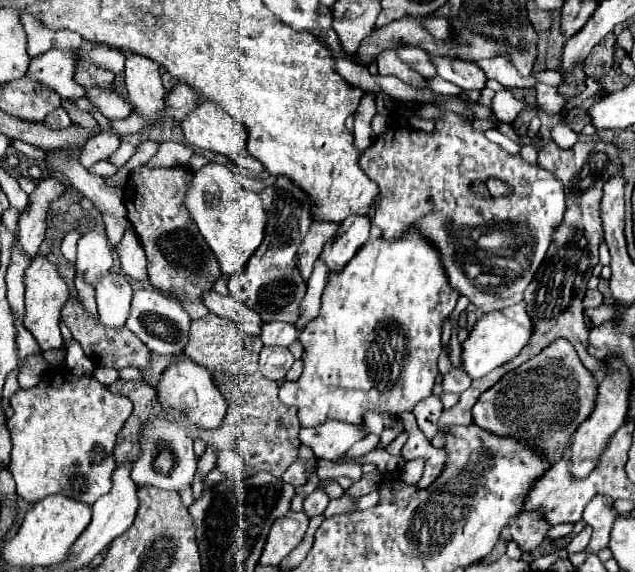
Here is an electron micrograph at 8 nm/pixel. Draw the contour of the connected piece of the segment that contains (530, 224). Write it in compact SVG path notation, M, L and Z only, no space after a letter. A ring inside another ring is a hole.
M443 96L433 98L431 104L437 106L441 114L423 118L419 104L397 100L389 130L379 134L361 154L359 168L381 192L371 224L381 230L387 242L401 238L411 226L419 230L419 234L439 250L449 286L461 296L467 296L481 314L513 306L523 300L523 292L541 266L555 228L563 222L563 184L553 178L551 172L527 164L521 156L499 150L483 132L475 132L471 128L475 114L465 104ZM397 124L435 126L433 132L423 132L397 128ZM487 178L499 178L511 192L501 198L473 194L471 186L483 184ZM489 256L503 256L515 262L471 260Z

